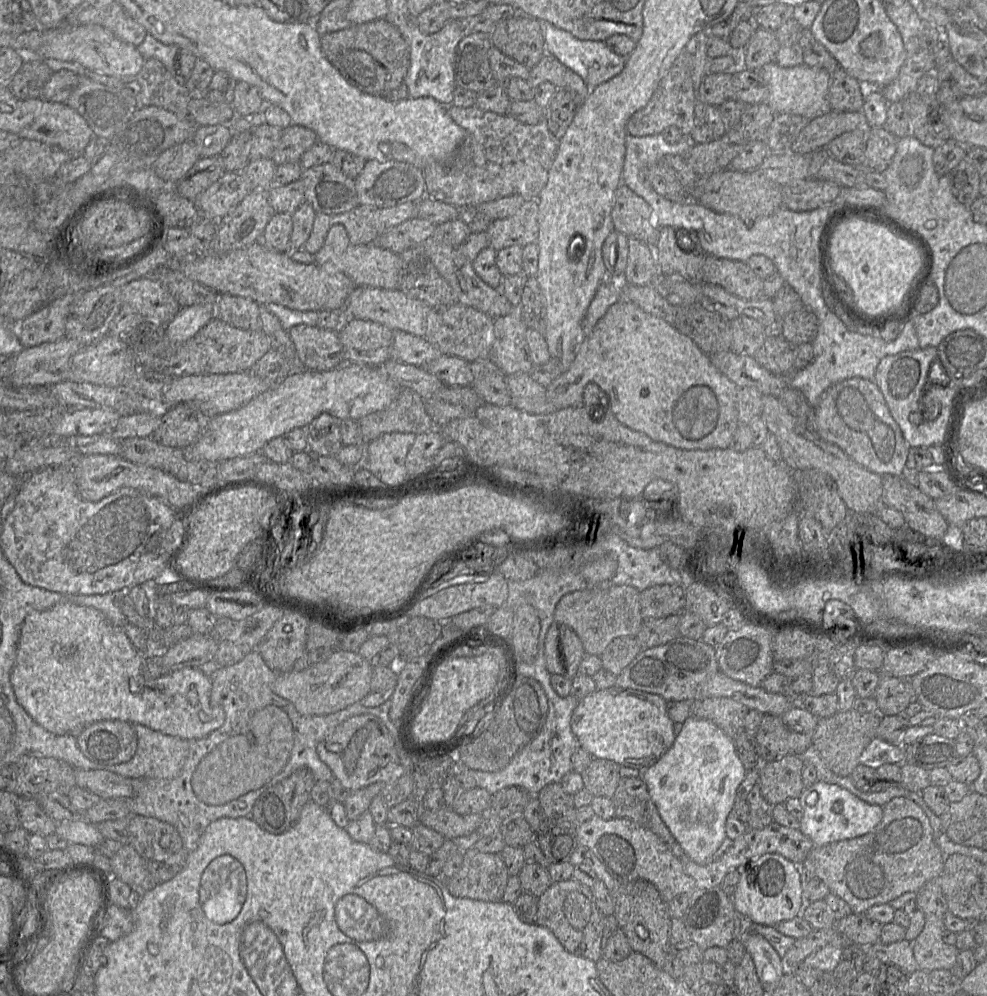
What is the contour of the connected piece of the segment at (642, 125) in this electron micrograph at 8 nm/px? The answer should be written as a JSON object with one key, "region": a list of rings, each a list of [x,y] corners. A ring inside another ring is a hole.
{"region":[[[683,54],[677,59],[669,72],[660,81],[648,104],[635,112],[626,124],[626,131],[632,136],[662,134],[670,126],[678,127],[684,137],[690,137],[696,126],[695,103],[696,91],[691,78],[692,55]]]}

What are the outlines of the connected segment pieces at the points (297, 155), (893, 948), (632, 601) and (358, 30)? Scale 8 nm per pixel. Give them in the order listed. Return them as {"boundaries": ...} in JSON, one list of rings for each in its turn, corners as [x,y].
{"boundaries":[[[[291,124],[283,130],[271,159],[277,166],[286,163],[300,163],[302,155],[316,142],[318,142],[318,137],[314,131]]],[[[901,940],[890,944],[877,942],[867,946],[866,954],[875,955],[883,964],[893,964],[908,974],[918,970],[918,964],[914,957],[912,942]]],[[[629,585],[589,586],[564,595],[556,605],[554,621],[567,625],[579,636],[586,654],[600,656],[614,639],[635,637],[640,631],[643,617],[639,596],[640,591]]],[[[377,19],[326,33],[321,48],[329,62],[352,86],[379,97],[404,82],[409,69],[409,45],[399,29],[386,19]]]]}

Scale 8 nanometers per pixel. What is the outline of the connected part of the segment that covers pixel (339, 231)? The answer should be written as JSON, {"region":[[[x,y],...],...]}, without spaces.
{"region":[[[342,225],[330,228],[322,248],[314,254],[314,264],[326,271],[338,271],[348,276],[356,286],[394,290],[398,289],[401,259],[399,254],[382,249],[376,243],[352,245]]]}

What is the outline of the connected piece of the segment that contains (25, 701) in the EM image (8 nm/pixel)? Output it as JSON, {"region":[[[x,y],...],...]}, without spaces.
{"region":[[[62,600],[48,610],[30,612],[24,619],[19,633],[16,659],[10,674],[10,682],[18,703],[30,717],[44,729],[56,735],[74,734],[77,736],[84,728],[93,723],[106,720],[119,720],[143,725],[165,735],[190,741],[204,738],[223,726],[225,713],[222,707],[211,706],[210,704],[212,684],[209,675],[199,669],[199,667],[192,667],[183,668],[156,679],[146,679],[142,673],[142,660],[142,654],[133,646],[126,633],[120,627],[114,625],[104,613],[93,607],[77,605],[68,600]]]}

